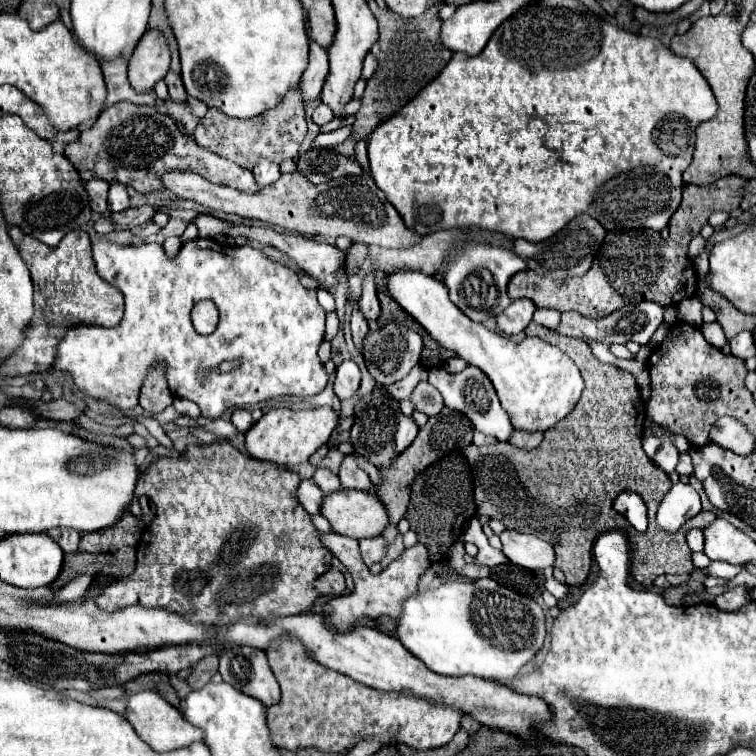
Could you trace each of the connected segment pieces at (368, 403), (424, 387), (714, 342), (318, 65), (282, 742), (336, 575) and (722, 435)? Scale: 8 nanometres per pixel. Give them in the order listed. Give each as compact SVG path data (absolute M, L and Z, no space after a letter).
M375 388L371 394L363 396L355 404L355 422L351 428L351 444L357 454L365 456L377 468L389 466L391 458L403 452L417 436L419 426L411 416L405 416L399 410L399 400L395 400L385 388Z
M419 382L417 390L411 396L411 402L415 404L415 410L425 412L427 416L435 416L443 410L443 398L439 390L429 382Z
M713 322L713 324L703 324L703 326L701 326L701 332L703 332L705 340L707 340L711 346L719 348L719 350L723 350L723 346L727 344L725 332L721 330L721 326L719 326L717 322Z
M309 40L309 66L305 68L301 76L301 90L303 90L303 102L317 98L321 94L321 88L329 74L329 54L323 46L319 46L315 40Z
M281 638L269 648L267 660L281 686L281 702L267 710L269 736L277 748L287 748L291 752L315 748L325 754L339 754L355 744L355 736L403 742L423 750L437 748L453 738L465 716L459 708L455 710L445 704L421 700L407 690L383 692L359 684L345 674L313 662L299 642L287 638Z
M331 568L329 572L323 574L323 578L317 578L315 588L317 588L321 594L339 596L339 594L343 594L343 590L345 590L345 578L343 578L341 570Z
M721 416L713 424L709 436L711 442L741 456L751 454L755 448L755 438L751 438L751 432L747 432L747 428L743 428L743 424L739 424L739 420L735 420L733 416Z

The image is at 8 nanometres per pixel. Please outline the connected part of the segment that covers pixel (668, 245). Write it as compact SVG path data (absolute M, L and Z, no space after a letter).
M725 176L707 186L685 186L683 202L669 220L669 236L661 238L653 230L621 230L607 232L605 246L593 260L593 266L575 278L563 282L523 270L509 280L509 298L529 298L537 308L553 308L559 312L575 310L587 318L603 318L629 302L651 300L663 306L677 306L683 298L697 294L697 276L687 256L687 244L707 224L709 214L717 210L731 212L739 208L745 178Z

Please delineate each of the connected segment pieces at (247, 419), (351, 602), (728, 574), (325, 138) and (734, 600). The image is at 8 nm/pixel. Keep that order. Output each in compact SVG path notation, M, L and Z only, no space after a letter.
M239 408L239 410L235 410L235 414L231 416L231 422L235 424L235 428L237 428L239 432L247 432L247 430L251 428L251 414L249 414L247 410Z
M323 532L321 534L321 542L323 546L341 560L341 564L345 564L345 568L351 572L355 589L347 596L339 596L332 598L328 605L322 611L325 620L329 620L329 624L333 624L339 632L345 632L347 628L351 628L361 616L367 618L379 618L379 616L391 616L391 618L399 618L401 612L401 602L417 592L417 580L419 576L431 566L427 548L423 544L415 544L413 548L407 548L401 558L397 558L395 562L391 562L385 570L381 570L377 576L369 572L369 568L363 564L361 554L359 554L359 544L355 538L347 538L335 532Z
M711 562L707 568L705 568L705 574L707 576L713 576L713 578L733 578L737 572L741 570L741 566L733 566L733 564L727 564L727 562Z
M347 125L334 131L319 134L310 148L332 148L343 143L351 134L352 126Z
M737 586L733 590L727 590L719 596L715 596L713 606L717 606L719 610L725 610L725 612L737 612L747 602L749 602L749 588L747 586Z

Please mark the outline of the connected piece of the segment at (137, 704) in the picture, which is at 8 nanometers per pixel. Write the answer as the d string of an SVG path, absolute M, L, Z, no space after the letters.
M143 690L137 694L131 694L127 698L127 710L125 710L125 718L131 722L131 726L135 728L135 732L139 734L139 738L143 738L155 752L171 752L183 746L189 746L197 740L203 740L203 732L201 728L191 726L183 714L173 708L169 702L165 702L157 692L153 690Z

